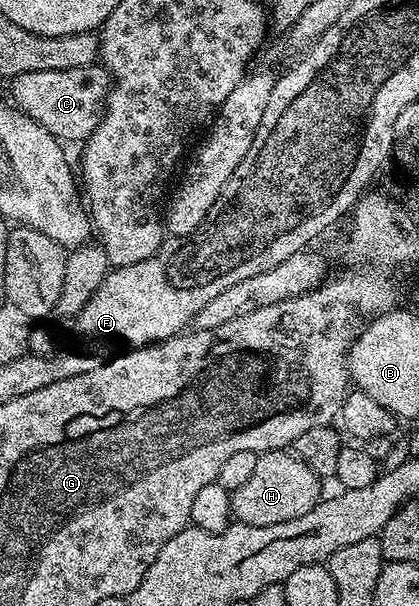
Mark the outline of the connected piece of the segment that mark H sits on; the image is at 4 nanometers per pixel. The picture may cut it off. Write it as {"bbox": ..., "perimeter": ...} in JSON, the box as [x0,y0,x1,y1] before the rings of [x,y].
{"bbox":[230,450,320,527],"perimeter":[[[290,450],[264,451],[259,455],[257,465],[249,481],[241,485],[241,489],[230,492],[231,514],[236,520],[245,525],[264,527],[288,523],[297,517],[305,517],[305,513],[312,511],[319,504],[320,476],[309,469]]]}

